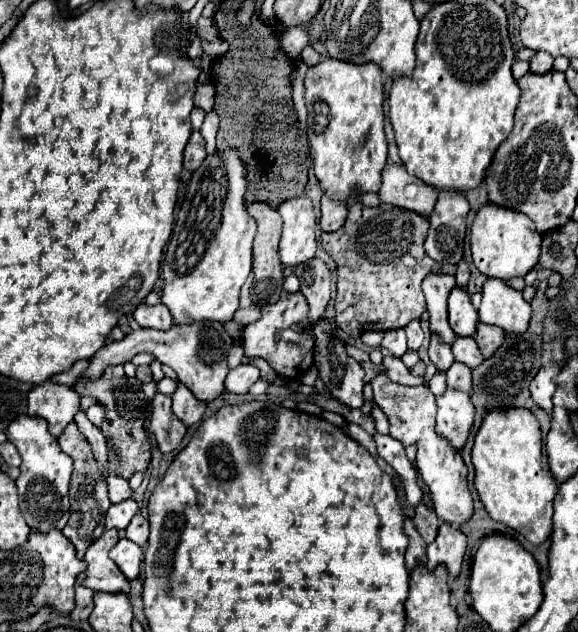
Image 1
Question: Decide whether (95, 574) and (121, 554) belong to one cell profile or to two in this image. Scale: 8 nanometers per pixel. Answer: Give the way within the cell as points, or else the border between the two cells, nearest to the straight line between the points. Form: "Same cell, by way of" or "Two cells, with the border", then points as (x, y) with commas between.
Two cells, with the border (120, 539), (109, 552), (109, 556), (130, 581)

